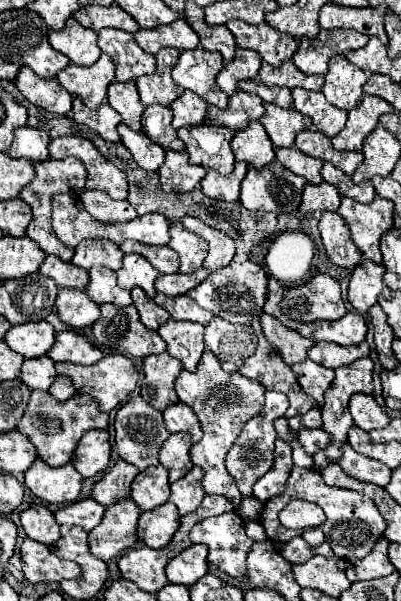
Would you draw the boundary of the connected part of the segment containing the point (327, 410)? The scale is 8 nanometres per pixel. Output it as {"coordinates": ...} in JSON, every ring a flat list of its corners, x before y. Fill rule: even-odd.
{"coordinates":[[359,358,353,364,335,370,335,380,329,386,329,390,325,392,325,406,321,408,321,414,323,414,323,426,321,428,331,436,331,444,327,448,319,450,317,454,313,454,313,470,315,472,325,470,327,466,335,464,341,458,341,450,343,450,343,446,347,442,347,430,349,430,349,426,353,426,353,418,351,418,349,408,347,408,349,398,353,394,357,394,357,392,367,392,367,394,373,392,371,374,373,374,373,360,371,358]]}

